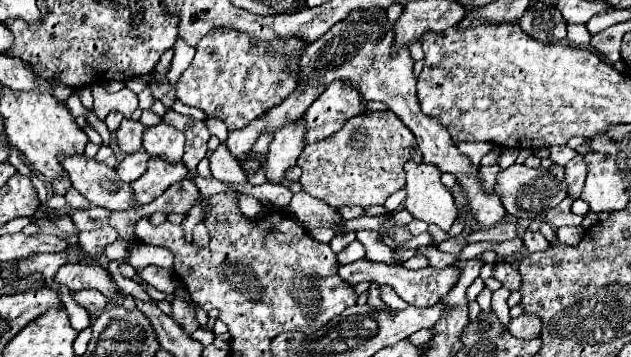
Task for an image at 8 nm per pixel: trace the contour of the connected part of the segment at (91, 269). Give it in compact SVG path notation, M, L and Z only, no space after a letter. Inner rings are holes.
M77 262L77 264L65 264L55 274L55 280L59 284L65 284L71 292L79 292L83 288L95 288L107 298L125 298L121 288L113 282L111 274L97 262Z

